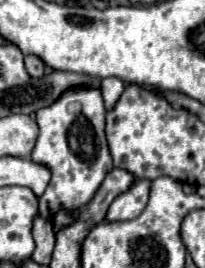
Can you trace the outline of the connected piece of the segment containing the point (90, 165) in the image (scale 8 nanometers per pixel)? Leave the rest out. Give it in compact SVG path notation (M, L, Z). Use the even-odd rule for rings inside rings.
M72 86L64 90L54 104L36 112L40 134L32 150L32 160L42 162L52 170L52 180L44 196L40 196L42 216L48 218L48 214L54 214L60 206L82 208L86 200L92 200L96 188L112 170L112 158L104 136L104 112L102 94L92 86Z

